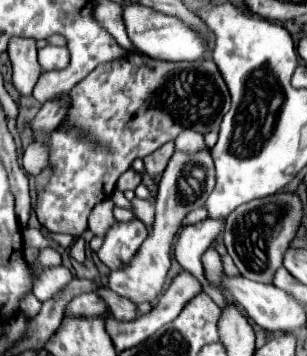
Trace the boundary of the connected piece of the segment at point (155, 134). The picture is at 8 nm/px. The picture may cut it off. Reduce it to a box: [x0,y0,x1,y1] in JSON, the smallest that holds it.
[36,50,230,238]

